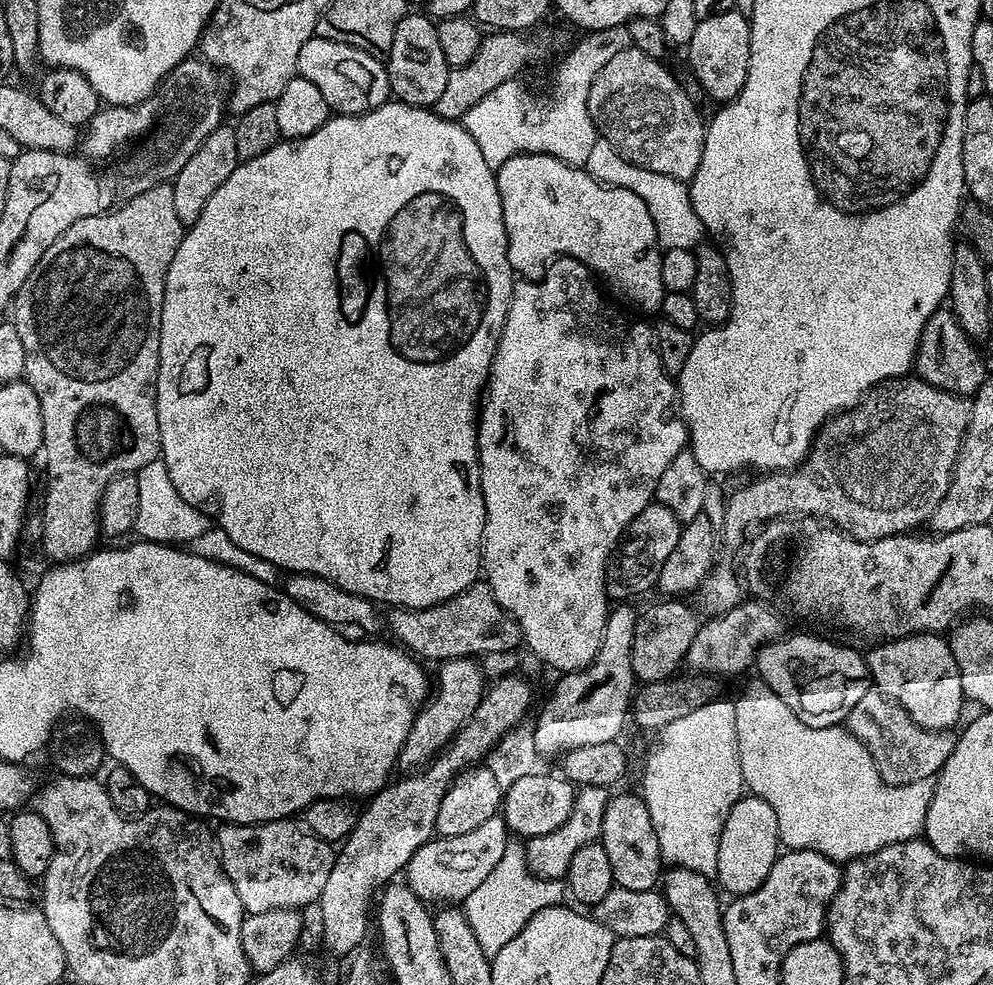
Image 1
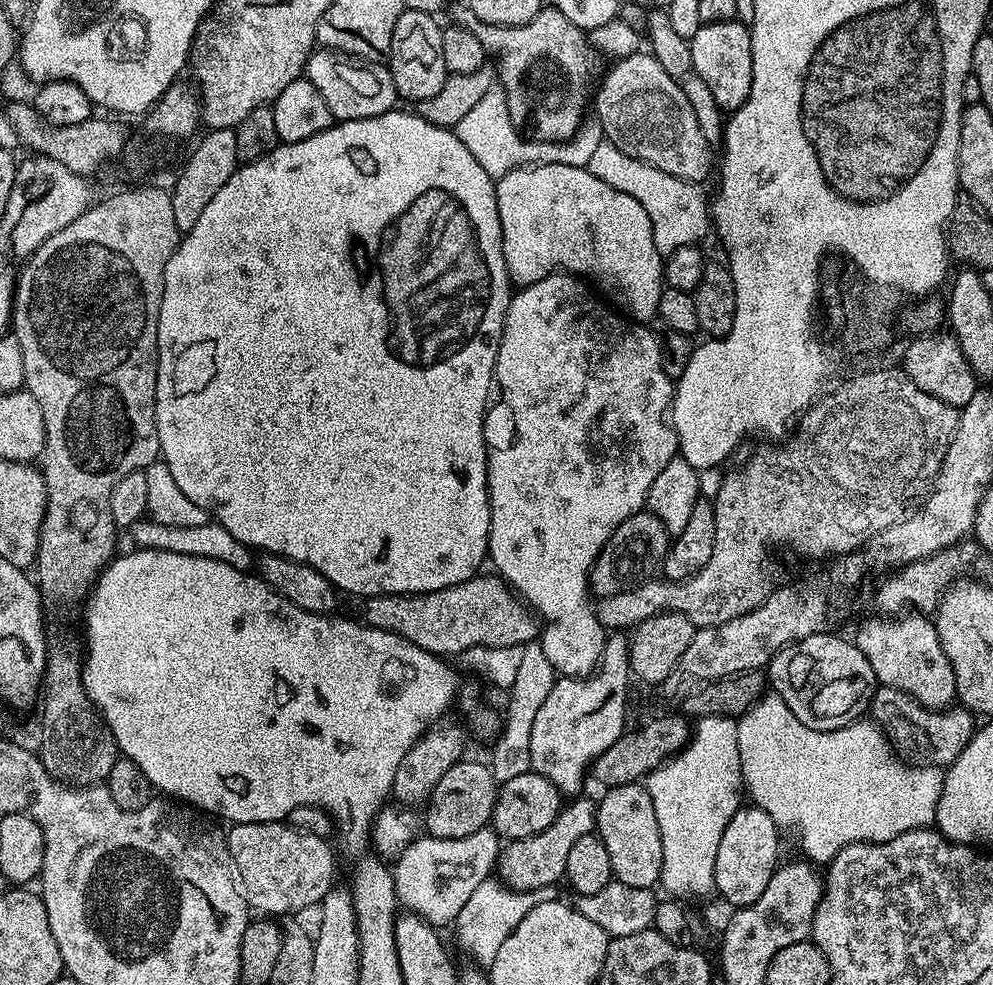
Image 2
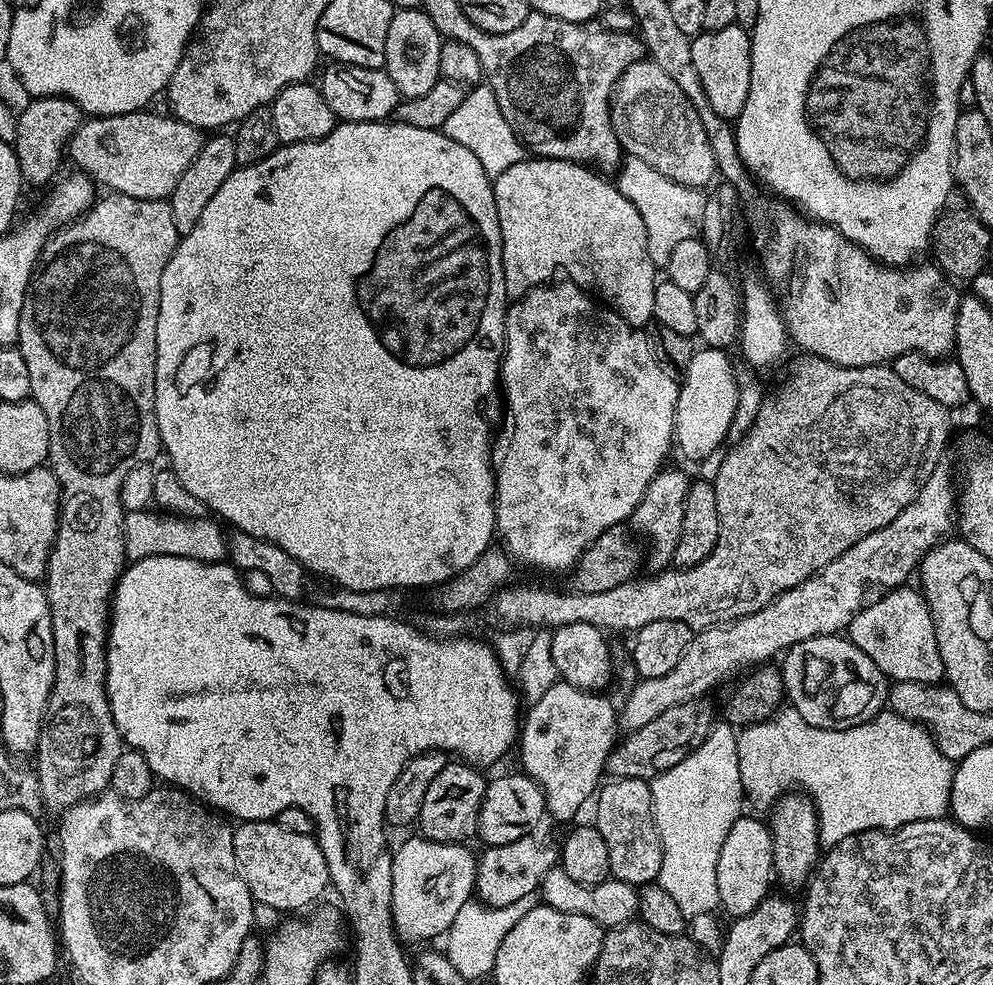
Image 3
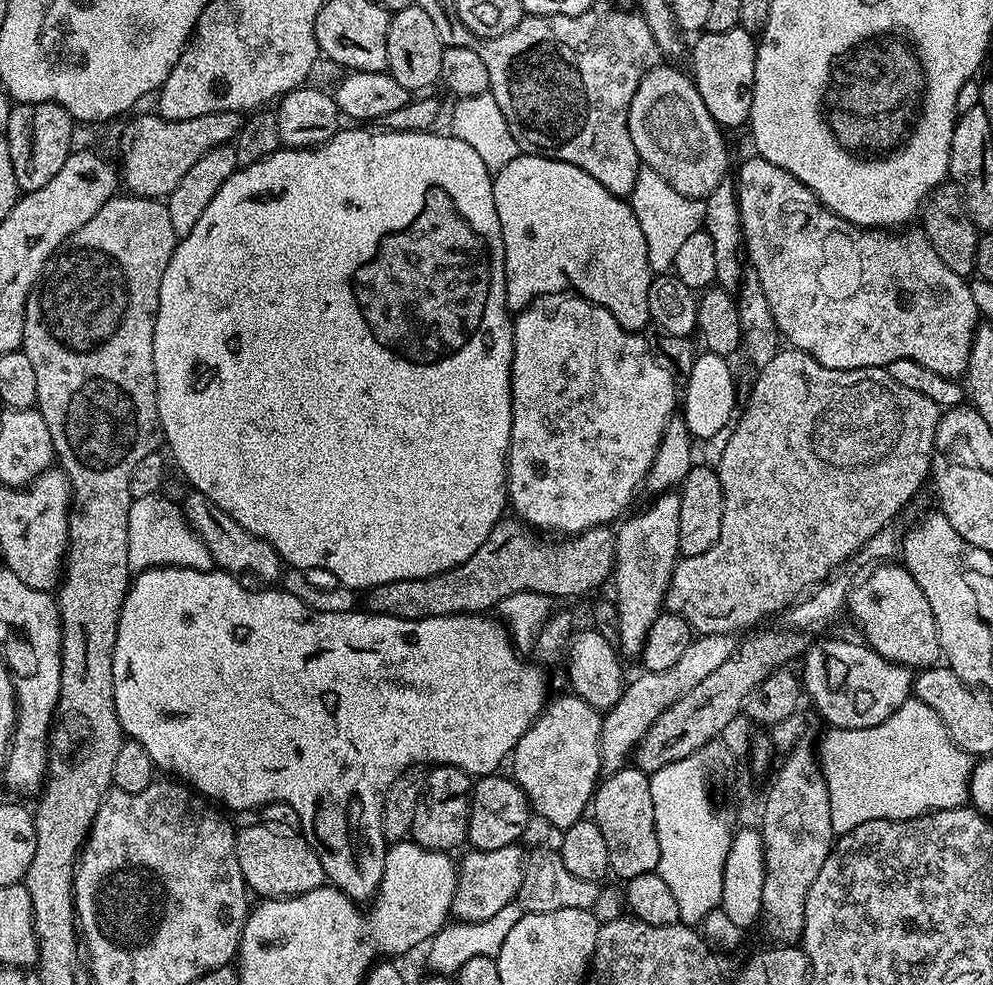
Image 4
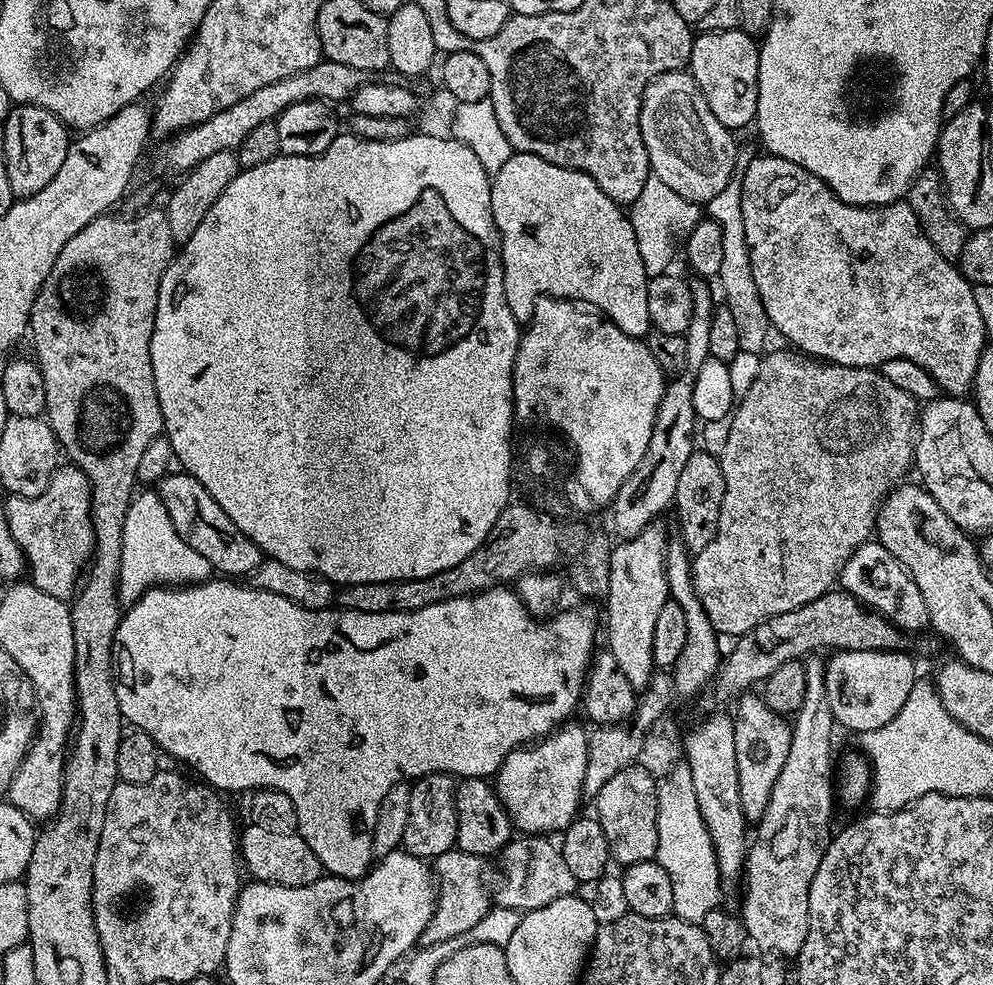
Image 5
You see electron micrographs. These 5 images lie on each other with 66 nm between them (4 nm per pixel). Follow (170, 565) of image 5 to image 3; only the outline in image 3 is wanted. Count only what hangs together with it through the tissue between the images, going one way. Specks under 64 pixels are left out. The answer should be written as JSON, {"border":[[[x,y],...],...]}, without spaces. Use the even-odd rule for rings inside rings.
{"border":[[[163,510],[129,512],[124,518],[125,557],[129,561],[143,556],[189,556],[195,560],[223,561],[228,552],[226,532],[215,519],[210,519],[171,515]]]}

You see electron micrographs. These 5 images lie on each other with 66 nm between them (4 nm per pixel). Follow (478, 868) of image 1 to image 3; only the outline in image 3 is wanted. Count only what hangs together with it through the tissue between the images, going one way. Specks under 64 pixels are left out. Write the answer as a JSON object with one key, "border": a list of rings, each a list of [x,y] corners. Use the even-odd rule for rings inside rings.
{"border":[[[419,834],[413,836],[413,840],[402,841],[400,849],[395,849],[392,852],[392,924],[396,928],[397,937],[404,942],[407,940],[432,940],[435,936],[443,937],[447,933],[448,927],[454,922],[454,917],[458,915],[458,910],[462,910],[462,906],[469,904],[476,891],[476,861],[478,856],[475,851],[472,853],[464,844],[443,844],[442,842],[426,840]]]}

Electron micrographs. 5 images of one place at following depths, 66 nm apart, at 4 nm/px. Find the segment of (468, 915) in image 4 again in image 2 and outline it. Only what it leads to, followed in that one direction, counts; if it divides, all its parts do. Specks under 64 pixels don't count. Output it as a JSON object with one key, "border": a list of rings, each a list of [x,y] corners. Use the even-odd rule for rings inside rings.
{"border":[[[576,798],[565,807],[538,835],[530,838],[514,840],[503,845],[498,857],[498,876],[507,887],[515,892],[539,893],[540,888],[548,888],[551,884],[561,883],[566,870],[566,858],[578,838],[593,835],[596,826],[596,804],[593,801]]]}

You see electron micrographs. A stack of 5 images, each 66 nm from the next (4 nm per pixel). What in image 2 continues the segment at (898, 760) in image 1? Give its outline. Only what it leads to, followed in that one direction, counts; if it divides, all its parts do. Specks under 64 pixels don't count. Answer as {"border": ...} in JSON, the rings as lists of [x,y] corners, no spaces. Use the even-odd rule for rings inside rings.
{"border":[[[877,687],[872,695],[870,716],[900,754],[913,752],[917,761],[933,766],[953,764],[966,750],[974,731],[973,713],[963,706],[949,706],[943,710],[923,708],[910,694],[897,688]]]}

